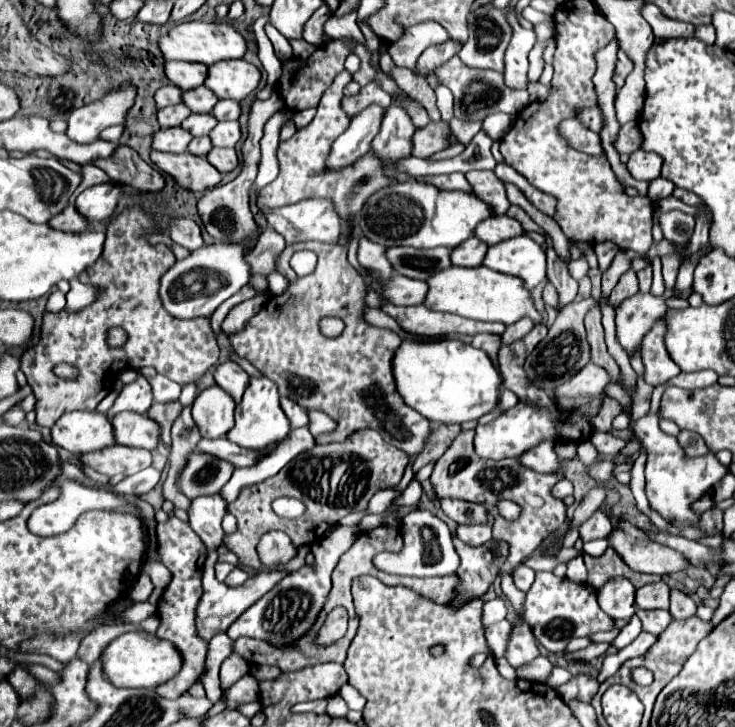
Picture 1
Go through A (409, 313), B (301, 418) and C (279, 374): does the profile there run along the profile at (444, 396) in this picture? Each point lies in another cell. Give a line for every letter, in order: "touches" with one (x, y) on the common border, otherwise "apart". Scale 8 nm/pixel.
A: touches (442, 337)
B: apart
C: touches (399, 393)

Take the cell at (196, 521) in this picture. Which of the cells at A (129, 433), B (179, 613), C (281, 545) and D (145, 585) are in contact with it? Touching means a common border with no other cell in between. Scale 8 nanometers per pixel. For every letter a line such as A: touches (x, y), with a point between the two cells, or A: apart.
A: apart
B: touches (198, 536)
C: apart
D: apart

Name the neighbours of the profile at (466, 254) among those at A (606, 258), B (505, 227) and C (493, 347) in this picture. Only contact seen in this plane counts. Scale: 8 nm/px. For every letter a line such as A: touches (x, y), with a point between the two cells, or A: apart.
A: apart
B: touches (480, 240)
C: apart

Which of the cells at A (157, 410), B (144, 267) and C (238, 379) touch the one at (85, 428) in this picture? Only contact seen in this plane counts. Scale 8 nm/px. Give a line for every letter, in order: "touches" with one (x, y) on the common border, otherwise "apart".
A: apart
B: touches (71, 411)
C: apart

